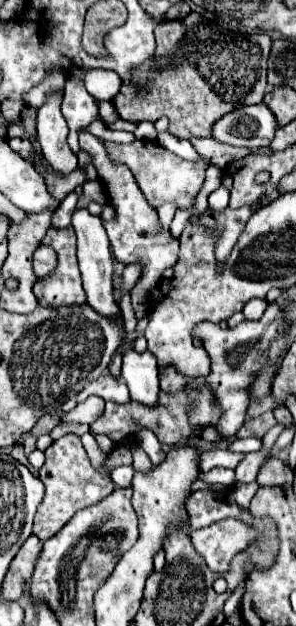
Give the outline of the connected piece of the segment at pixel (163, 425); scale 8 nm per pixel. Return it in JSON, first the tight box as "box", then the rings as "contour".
{"box":[90,389,220,447],"contour":[[[208,389],[190,391],[190,393],[176,393],[176,395],[160,393],[160,407],[144,407],[142,403],[136,403],[136,401],[130,401],[128,407],[120,407],[118,403],[108,401],[102,417],[90,425],[90,433],[92,435],[106,435],[114,443],[118,443],[124,437],[132,435],[134,427],[148,427],[156,433],[156,437],[160,439],[162,445],[172,447],[178,443],[186,443],[190,437],[198,435],[200,427],[214,425],[218,415],[220,415],[220,409],[216,407],[216,403],[212,403],[212,395],[208,395]]]}

